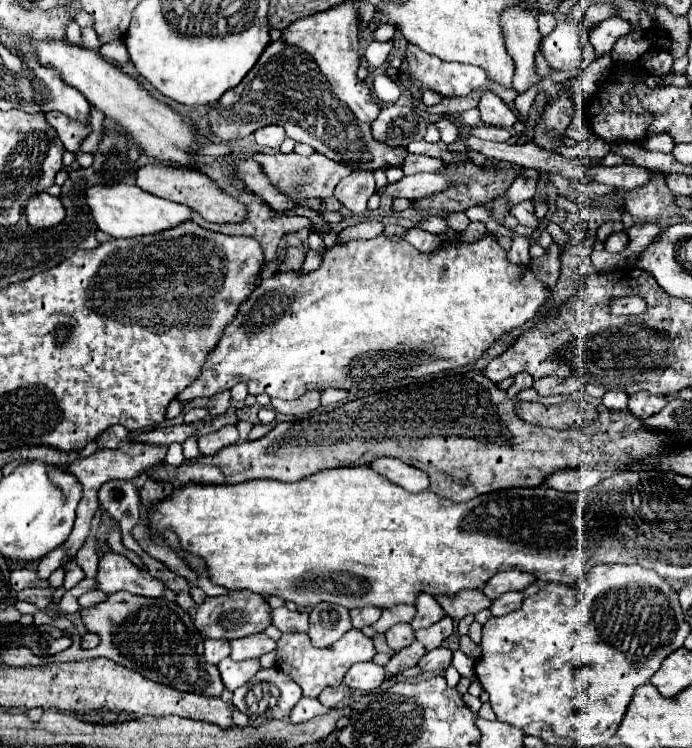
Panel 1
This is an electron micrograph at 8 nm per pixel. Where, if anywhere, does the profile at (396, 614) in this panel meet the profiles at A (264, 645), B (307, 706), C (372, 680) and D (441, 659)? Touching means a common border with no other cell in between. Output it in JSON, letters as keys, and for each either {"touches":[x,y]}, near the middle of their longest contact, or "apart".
{"A":"apart","B":"apart","C":"apart","D":"apart"}

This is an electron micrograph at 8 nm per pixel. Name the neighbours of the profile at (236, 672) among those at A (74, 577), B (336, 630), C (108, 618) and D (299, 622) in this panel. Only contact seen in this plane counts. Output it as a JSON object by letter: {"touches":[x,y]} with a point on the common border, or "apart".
{"A":"apart","B":"apart","C":{"touches":[221,678]},"D":"apart"}

